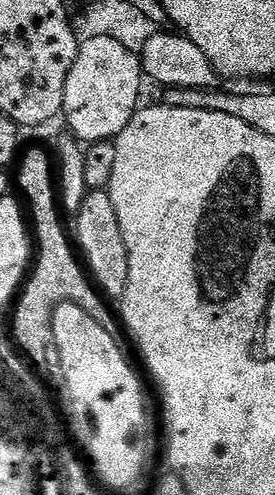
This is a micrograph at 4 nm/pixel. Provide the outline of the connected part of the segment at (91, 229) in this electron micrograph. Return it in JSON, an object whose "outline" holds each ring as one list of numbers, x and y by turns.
{"outline":[[88,190,85,195,80,202,80,207,76,210,75,245,86,263,87,273,94,279,95,285,109,299,123,299,130,276,130,264,122,228,118,224,118,212,114,212,114,200,110,200,107,190]]}

